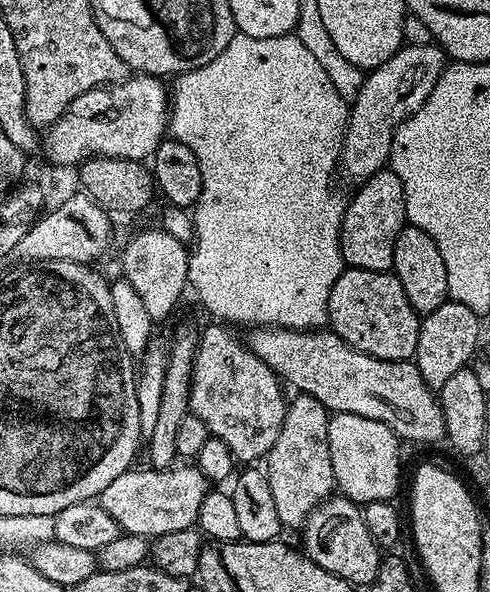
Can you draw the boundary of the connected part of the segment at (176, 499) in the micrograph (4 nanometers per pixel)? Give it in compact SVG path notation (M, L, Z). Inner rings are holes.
M195 466L180 467L123 472L100 492L98 503L118 522L121 533L129 536L155 538L193 527L199 521L202 498L206 498L210 490L210 481Z

